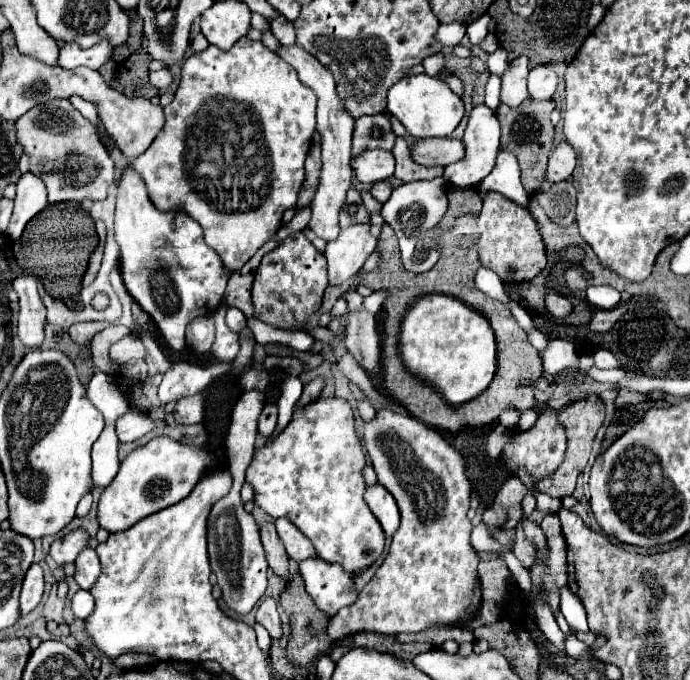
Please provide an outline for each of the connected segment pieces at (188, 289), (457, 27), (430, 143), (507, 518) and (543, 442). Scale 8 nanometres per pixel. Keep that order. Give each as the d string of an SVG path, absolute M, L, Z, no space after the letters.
M133 168L123 172L123 178L117 186L117 210L115 210L115 240L121 248L121 276L129 290L129 294L139 302L139 306L153 318L167 346L175 352L183 352L185 344L185 328L187 324L203 314L213 314L225 294L227 276L223 276L223 264L215 250L211 250L203 242L203 232L197 220L181 212L161 212L157 210L149 196L143 180L137 176Z
M451 22L451 24L443 24L437 32L437 40L443 44L443 46L457 46L463 36L467 32L467 26L465 24L459 24L459 22Z
M427 138L419 140L411 148L413 160L417 160L423 166L447 166L455 160L461 160L465 154L463 140L455 138Z
M519 478L507 480L507 482L499 488L493 506L489 506L489 508L485 510L483 522L485 522L487 526L503 528L503 530L517 528L517 524L519 524L521 518L523 518L521 498L523 498L525 494L535 494L535 492L537 492L537 490L525 488Z
M549 410L545 412L533 426L533 430L529 432L523 432L523 434L513 434L511 436L511 442L507 442L505 450L503 450L503 460L507 464L509 470L515 470L515 466L523 466L527 468L535 482L543 476L549 476L551 472L555 472L555 468L563 462L563 456L565 456L565 446L567 444L567 438L565 438L565 432L563 432L563 426L559 424L557 420L557 412Z

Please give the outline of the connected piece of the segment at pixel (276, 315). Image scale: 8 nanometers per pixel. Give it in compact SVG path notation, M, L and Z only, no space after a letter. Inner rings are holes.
M299 230L285 238L275 250L263 256L253 282L255 316L275 328L291 330L295 324L305 324L319 310L323 292L327 288L325 256Z

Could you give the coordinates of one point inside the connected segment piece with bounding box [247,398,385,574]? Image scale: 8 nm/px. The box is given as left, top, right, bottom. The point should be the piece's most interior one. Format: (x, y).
(311, 473)

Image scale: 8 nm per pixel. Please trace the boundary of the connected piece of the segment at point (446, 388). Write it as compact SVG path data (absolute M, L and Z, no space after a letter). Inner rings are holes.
M445 294L421 296L401 324L401 358L407 368L433 384L451 406L477 398L491 384L497 368L497 344L487 318Z

